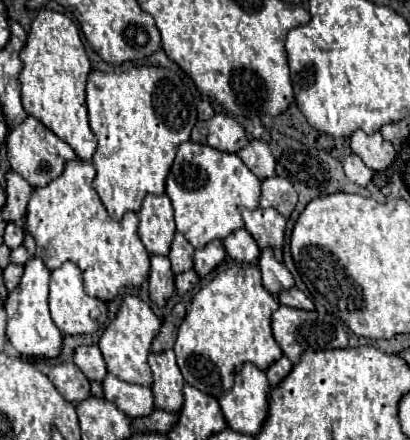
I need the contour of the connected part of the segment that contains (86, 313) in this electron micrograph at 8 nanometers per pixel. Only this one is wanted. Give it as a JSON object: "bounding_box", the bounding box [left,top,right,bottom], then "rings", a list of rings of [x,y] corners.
{"bounding_box":[50,262,106,336],"rings":[[[64,262],[60,268],[50,272],[50,314],[54,324],[72,336],[78,334],[92,334],[96,330],[102,328],[102,324],[106,322],[106,306],[102,300],[92,298],[84,292],[82,286],[82,272],[74,262]]]}

